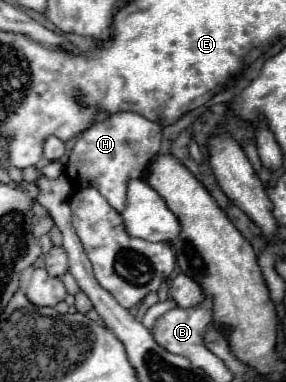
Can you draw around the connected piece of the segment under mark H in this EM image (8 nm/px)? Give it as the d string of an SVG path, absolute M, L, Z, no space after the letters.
M118 112L106 122L92 124L84 130L70 152L66 164L66 176L76 188L94 186L118 212L124 208L126 182L130 178L142 178L148 162L158 154L162 142L162 126L144 118L138 112Z

